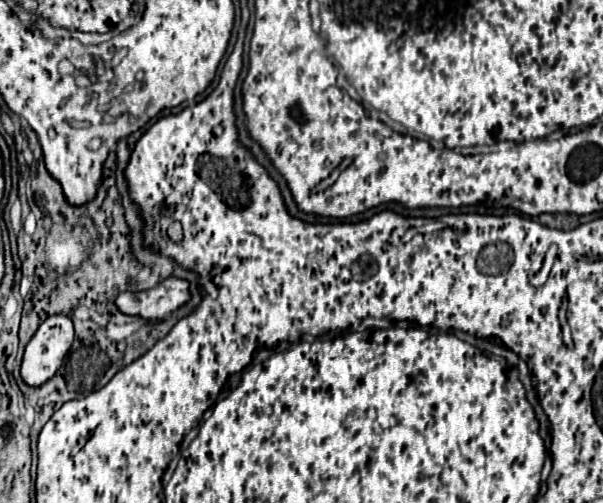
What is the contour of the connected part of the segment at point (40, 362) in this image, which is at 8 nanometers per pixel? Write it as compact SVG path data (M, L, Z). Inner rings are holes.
M48 316L26 346L20 375L28 386L42 386L62 366L74 340L70 316Z

